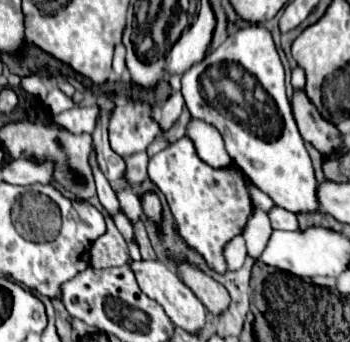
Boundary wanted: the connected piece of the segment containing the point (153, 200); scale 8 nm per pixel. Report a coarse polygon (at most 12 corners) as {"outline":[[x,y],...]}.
{"outline":[[155,194],[141,200],[145,214],[153,222],[161,218],[161,202]]}

